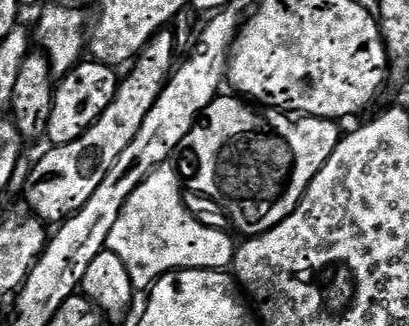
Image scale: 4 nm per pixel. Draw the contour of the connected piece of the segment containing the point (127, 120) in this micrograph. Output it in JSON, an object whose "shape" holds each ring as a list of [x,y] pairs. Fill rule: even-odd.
{"shape":[[[166,28],[158,32],[147,45],[141,49],[132,63],[129,75],[120,79],[115,100],[103,112],[103,116],[79,140],[71,144],[53,146],[33,166],[33,182],[29,186],[27,205],[42,222],[60,224],[70,218],[91,196],[95,188],[103,184],[103,176],[111,172],[115,160],[123,156],[127,144],[139,136],[139,128],[143,128],[143,120],[147,112],[159,100],[170,74],[175,69],[173,50],[178,49],[177,39],[172,29]]]}

